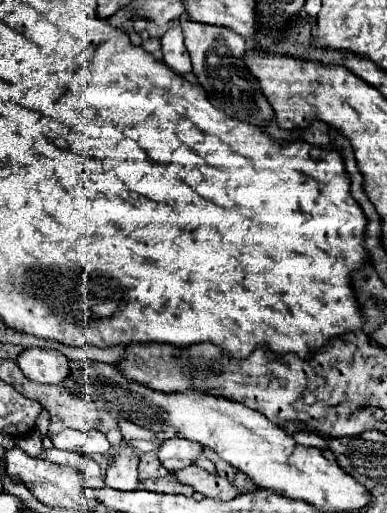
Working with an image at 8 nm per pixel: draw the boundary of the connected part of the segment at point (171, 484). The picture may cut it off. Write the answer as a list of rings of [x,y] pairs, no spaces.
[[[169,474],[165,478],[157,478],[157,480],[147,480],[147,482],[141,482],[141,488],[145,490],[153,490],[153,492],[163,492],[163,494],[187,494],[187,496],[193,496],[193,488],[179,482],[175,474]]]

